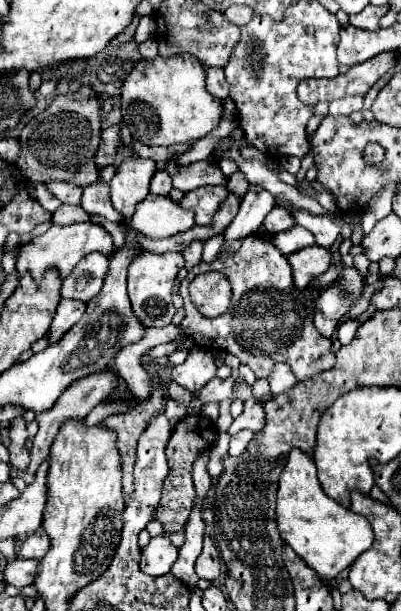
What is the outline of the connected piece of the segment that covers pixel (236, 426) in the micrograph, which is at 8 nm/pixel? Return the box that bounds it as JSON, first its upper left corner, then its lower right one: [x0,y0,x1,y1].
[228,399,266,435]

